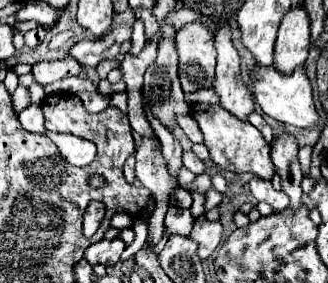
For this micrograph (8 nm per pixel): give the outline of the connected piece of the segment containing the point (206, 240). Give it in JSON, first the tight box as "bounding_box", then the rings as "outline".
{"bounding_box":[191,217,223,259],"outline":[[[199,217],[193,231],[191,231],[191,239],[199,243],[199,257],[207,259],[215,247],[221,243],[221,235],[223,235],[223,225],[221,221],[209,221],[205,217]]]}

